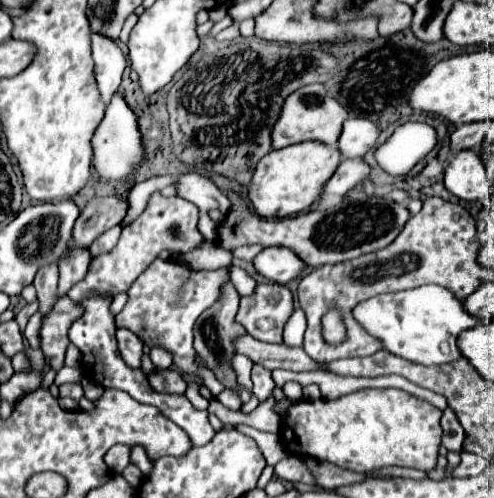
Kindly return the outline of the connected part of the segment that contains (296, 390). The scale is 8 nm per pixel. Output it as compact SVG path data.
M286 382L284 386L282 386L282 392L284 392L284 396L288 398L288 400L302 400L304 396L302 396L302 386L298 384L298 382Z

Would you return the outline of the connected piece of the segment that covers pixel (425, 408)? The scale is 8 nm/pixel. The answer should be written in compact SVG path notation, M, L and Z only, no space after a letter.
M356 390L338 400L292 402L284 414L282 438L288 452L328 460L354 472L380 466L408 466L430 470L436 466L442 438L442 412L404 390Z

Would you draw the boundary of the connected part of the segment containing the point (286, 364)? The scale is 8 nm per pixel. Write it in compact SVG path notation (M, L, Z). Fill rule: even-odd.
M248 334L238 336L236 354L248 356L252 362L266 366L268 370L318 370L320 364L314 362L302 348L288 348L284 344L260 342Z

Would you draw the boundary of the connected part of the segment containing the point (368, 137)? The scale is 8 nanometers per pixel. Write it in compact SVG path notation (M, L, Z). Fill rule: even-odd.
M362 116L348 118L342 128L342 136L338 140L340 154L344 158L362 158L368 150L376 146L378 136L380 136L380 128L376 128L372 120Z

